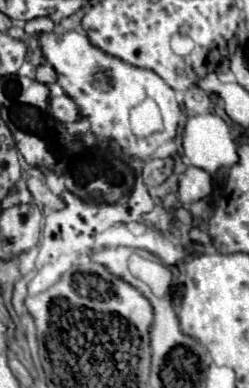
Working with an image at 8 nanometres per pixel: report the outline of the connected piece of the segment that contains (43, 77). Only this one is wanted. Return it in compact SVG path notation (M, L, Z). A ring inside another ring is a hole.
M40 64L36 66L36 80L42 84L54 84L56 82L56 72L50 64Z

